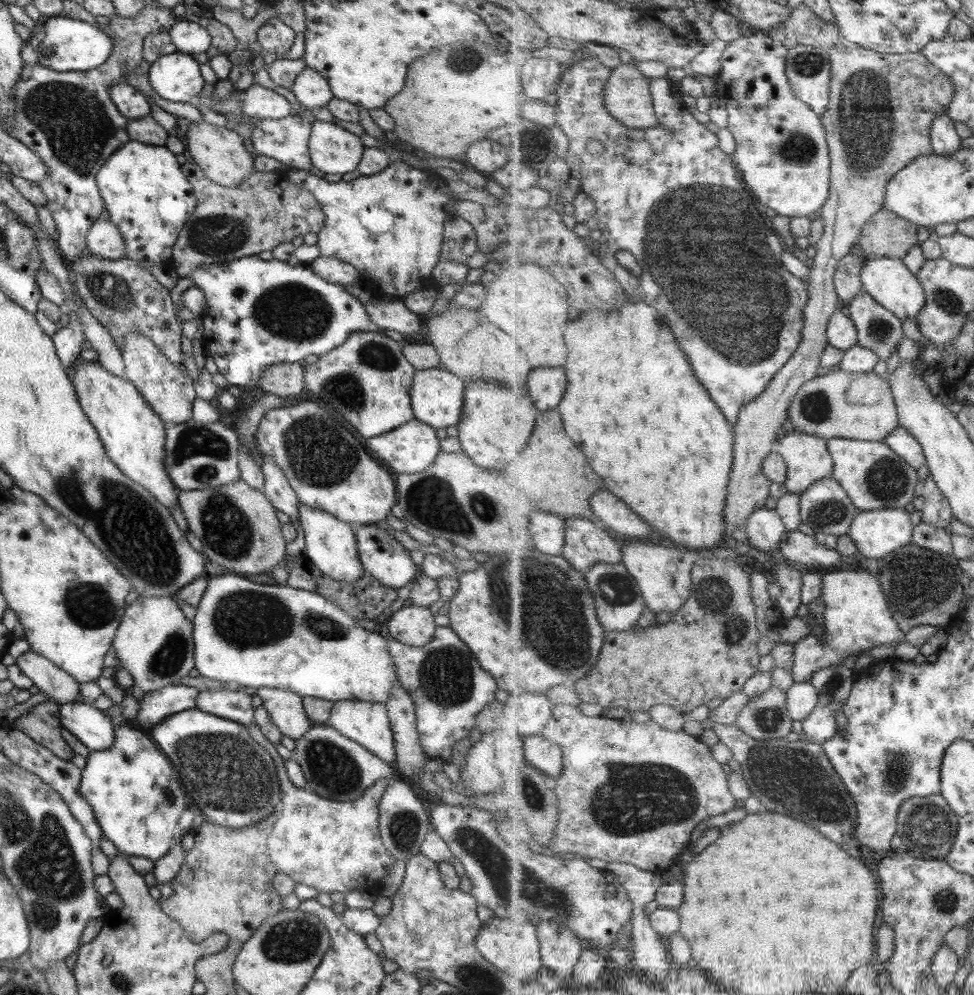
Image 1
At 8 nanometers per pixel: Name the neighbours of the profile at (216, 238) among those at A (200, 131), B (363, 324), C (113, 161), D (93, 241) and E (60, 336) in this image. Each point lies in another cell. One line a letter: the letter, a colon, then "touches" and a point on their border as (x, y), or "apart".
A: touches (212, 180)
B: touches (221, 263)
C: touches (194, 202)
D: apart
E: apart

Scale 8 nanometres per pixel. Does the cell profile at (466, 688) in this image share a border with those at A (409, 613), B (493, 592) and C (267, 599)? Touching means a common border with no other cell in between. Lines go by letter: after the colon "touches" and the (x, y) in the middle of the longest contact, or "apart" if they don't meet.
A: touches (410, 645)
B: touches (475, 660)
C: touches (391, 660)

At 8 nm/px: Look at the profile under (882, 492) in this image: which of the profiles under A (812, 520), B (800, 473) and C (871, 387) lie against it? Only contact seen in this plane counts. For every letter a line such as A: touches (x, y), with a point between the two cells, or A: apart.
A: touches (846, 491)
B: touches (831, 456)
C: touches (855, 439)

